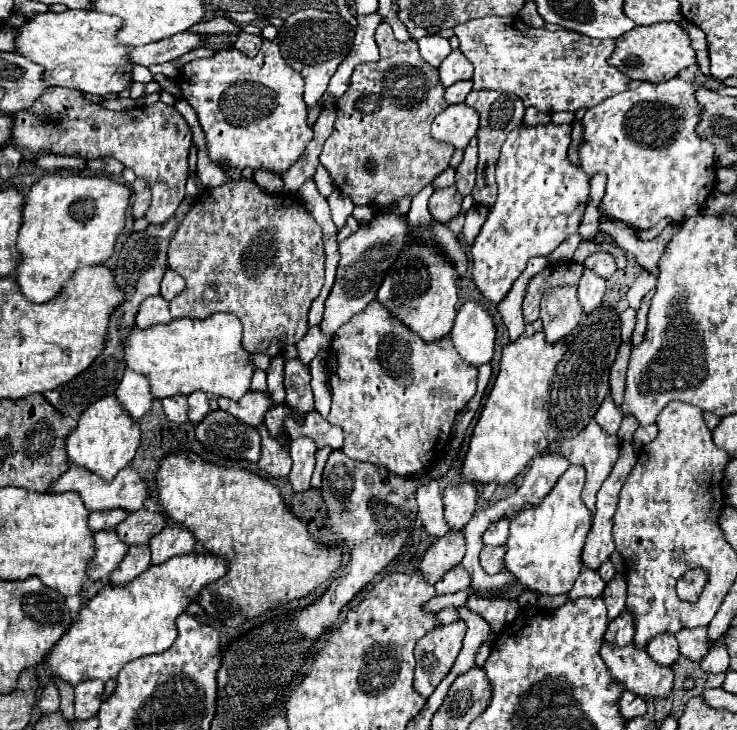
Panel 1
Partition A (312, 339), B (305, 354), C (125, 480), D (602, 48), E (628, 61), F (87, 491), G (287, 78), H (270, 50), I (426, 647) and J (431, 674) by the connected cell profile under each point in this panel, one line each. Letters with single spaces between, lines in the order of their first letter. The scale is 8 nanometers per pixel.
A B
C F
D
E
G H
I J

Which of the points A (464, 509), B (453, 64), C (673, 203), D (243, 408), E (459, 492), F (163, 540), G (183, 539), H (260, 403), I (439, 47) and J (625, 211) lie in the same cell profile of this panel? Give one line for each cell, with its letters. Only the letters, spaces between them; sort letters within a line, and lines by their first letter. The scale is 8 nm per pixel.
A E
B
C J
D H
F G
I

